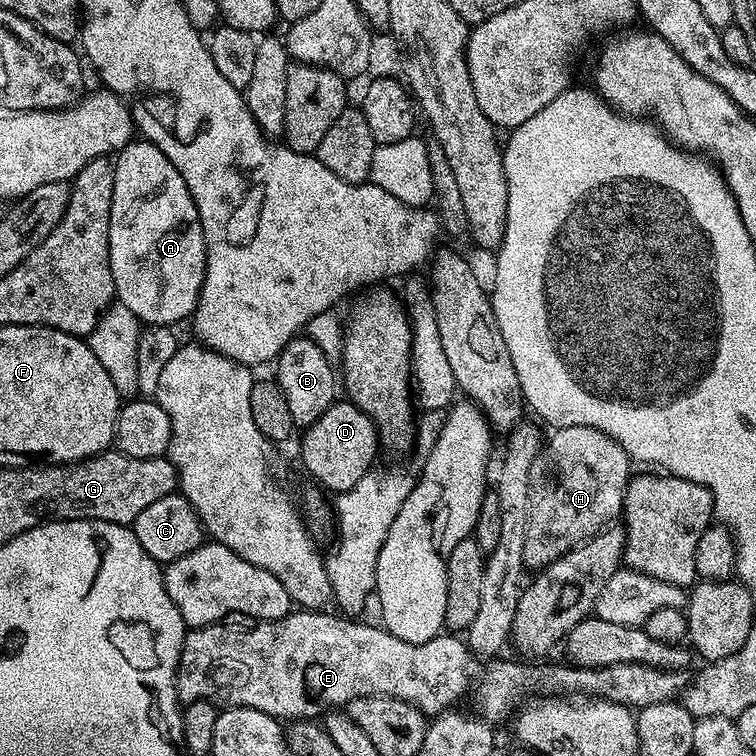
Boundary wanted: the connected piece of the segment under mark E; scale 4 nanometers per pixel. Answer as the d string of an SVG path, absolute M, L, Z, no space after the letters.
M293 610L288 615L283 616L281 620L266 620L257 623L256 628L249 632L235 632L232 628L224 628L223 623L210 624L207 628L191 629L184 637L182 654L178 662L176 671L176 700L181 705L193 704L196 700L205 700L216 705L217 709L226 708L253 708L262 710L262 714L270 714L281 722L295 722L297 720L306 720L319 717L321 714L339 709L341 706L347 706L354 698L366 698L367 696L389 696L398 698L410 706L414 706L418 711L424 713L425 717L435 718L441 712L447 712L455 709L456 704L468 692L468 687L479 678L480 672L476 669L478 663L477 657L469 650L467 643L459 635L441 634L430 638L430 642L402 642L394 634L390 634L388 629L383 626L375 628L372 624L359 624L361 621L356 618L345 618L343 615L335 614L331 616L328 610Z

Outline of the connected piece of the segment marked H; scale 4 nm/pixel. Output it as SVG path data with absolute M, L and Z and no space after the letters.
M566 426L555 429L542 448L542 462L548 469L544 476L531 481L526 522L524 566L539 570L553 564L591 536L609 527L624 510L628 482L633 475L633 461L610 434L590 426Z

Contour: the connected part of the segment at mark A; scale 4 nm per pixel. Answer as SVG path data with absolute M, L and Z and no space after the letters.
M133 139L121 148L114 156L114 198L110 202L110 274L114 278L115 299L139 318L141 325L169 325L176 326L179 320L187 321L196 308L196 303L202 290L204 271L206 270L206 242L202 234L202 222L198 218L198 210L194 206L194 198L190 198L190 190L186 190L186 182L182 182L182 174L174 170L174 162L158 150L149 140Z

